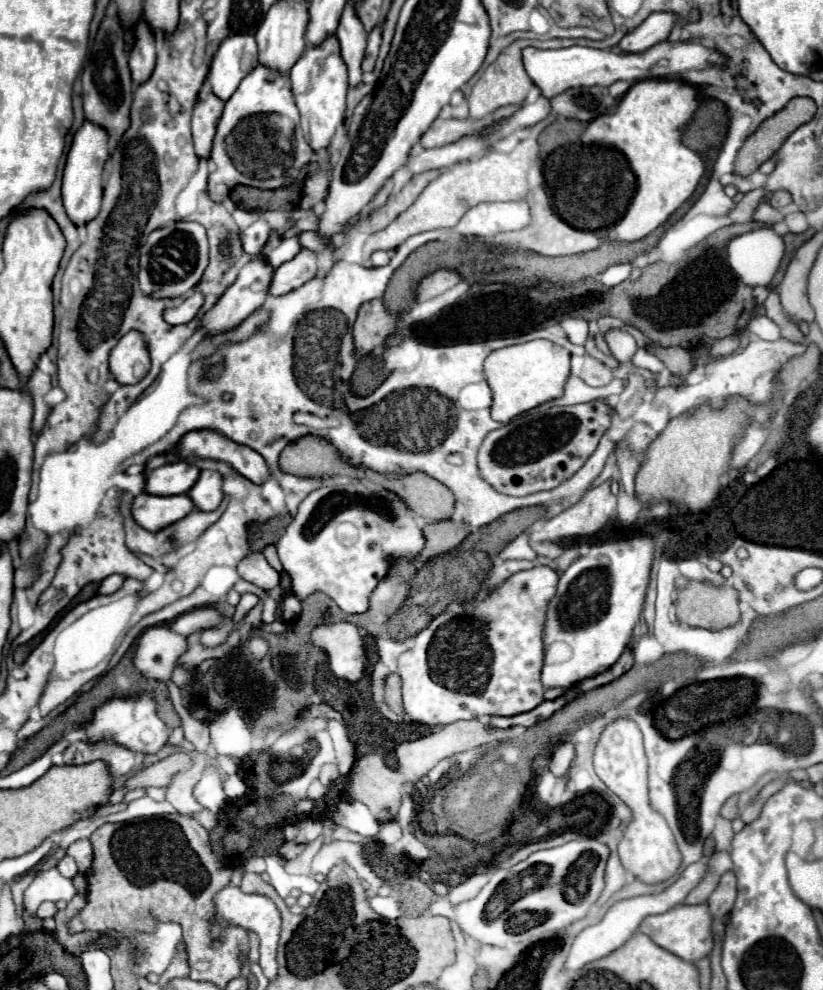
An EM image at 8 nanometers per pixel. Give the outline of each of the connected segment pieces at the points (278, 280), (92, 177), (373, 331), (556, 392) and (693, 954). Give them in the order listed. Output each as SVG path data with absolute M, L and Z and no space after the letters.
M302 248L300 254L296 254L292 260L284 262L280 268L276 268L272 284L270 284L270 294L272 296L282 296L288 294L302 284L310 282L318 272L318 256L316 252Z
M84 120L80 130L74 134L62 180L64 208L74 224L86 224L88 220L96 218L102 200L102 172L106 160L108 160L108 134L104 134L100 126L92 126L92 122Z
M372 300L360 306L358 318L352 326L354 336L354 352L358 356L368 356L376 346L384 344L384 340L396 330L400 318L386 312L382 300Z
M532 340L526 344L506 346L494 350L484 362L484 374L492 388L492 418L496 422L510 422L514 416L528 412L544 402L556 400L564 394L570 376L570 352L550 340Z
M680 904L680 906L664 912L664 914L648 916L640 924L640 932L650 936L652 942L658 944L660 948L676 954L678 958L682 958L686 962L696 962L696 960L708 956L712 946L714 946L714 940L712 940L712 916L710 916L706 904L698 904L698 906Z

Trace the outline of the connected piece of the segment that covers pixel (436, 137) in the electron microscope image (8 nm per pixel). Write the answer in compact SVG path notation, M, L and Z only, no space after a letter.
M436 118L432 122L432 126L420 136L420 146L422 148L436 148L436 146L444 146L450 144L466 134L472 134L480 130L480 124L476 124L474 120L444 120L444 118Z

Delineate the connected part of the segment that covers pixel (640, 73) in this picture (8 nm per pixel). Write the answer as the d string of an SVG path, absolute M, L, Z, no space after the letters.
M660 42L644 54L620 54L614 50L596 50L586 46L570 46L560 50L524 48L522 62L528 78L540 88L542 96L552 98L568 88L578 88L578 86L610 86L616 80L636 82L654 76L670 76L688 70L702 70L712 64L722 64L724 56L696 42L676 42L676 44Z

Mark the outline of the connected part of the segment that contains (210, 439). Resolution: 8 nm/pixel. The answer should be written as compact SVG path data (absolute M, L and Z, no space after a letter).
M192 430L184 434L176 444L176 454L182 460L200 458L226 462L254 484L264 484L272 478L262 454L258 454L250 446L232 442L228 436L216 430Z

